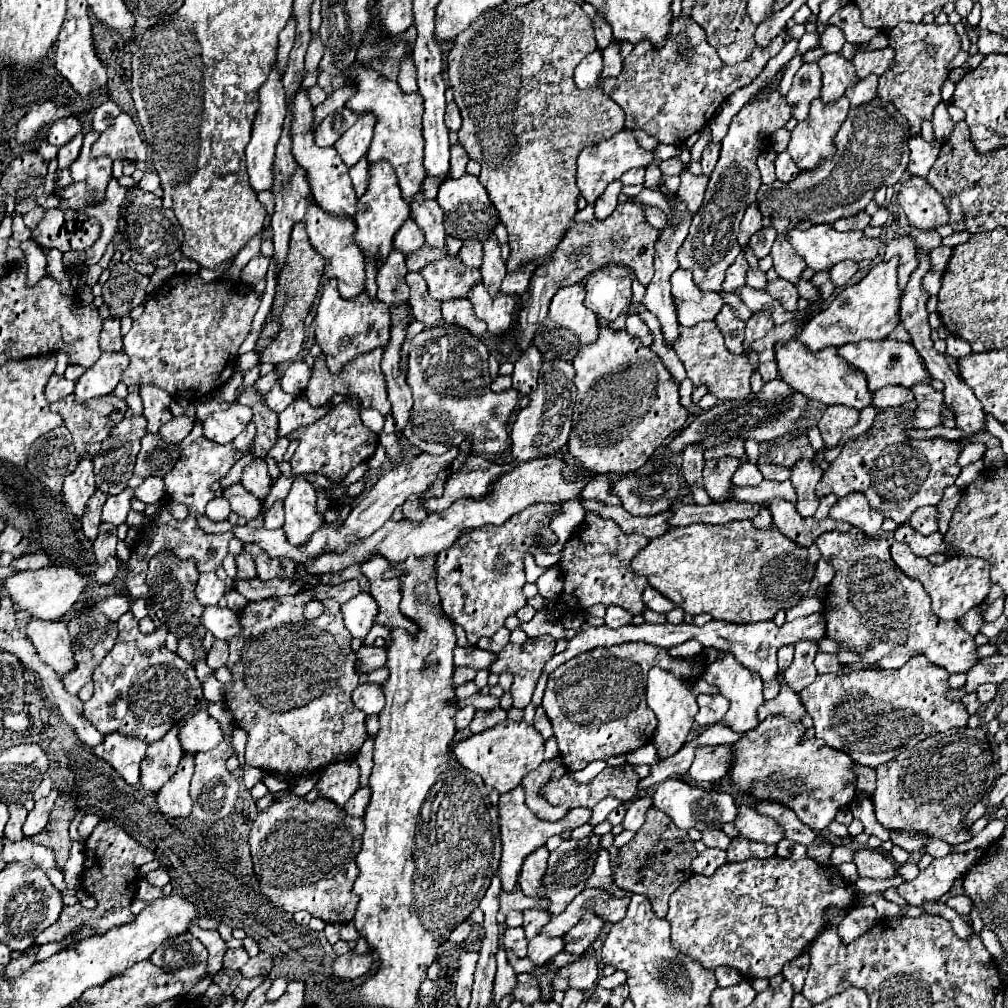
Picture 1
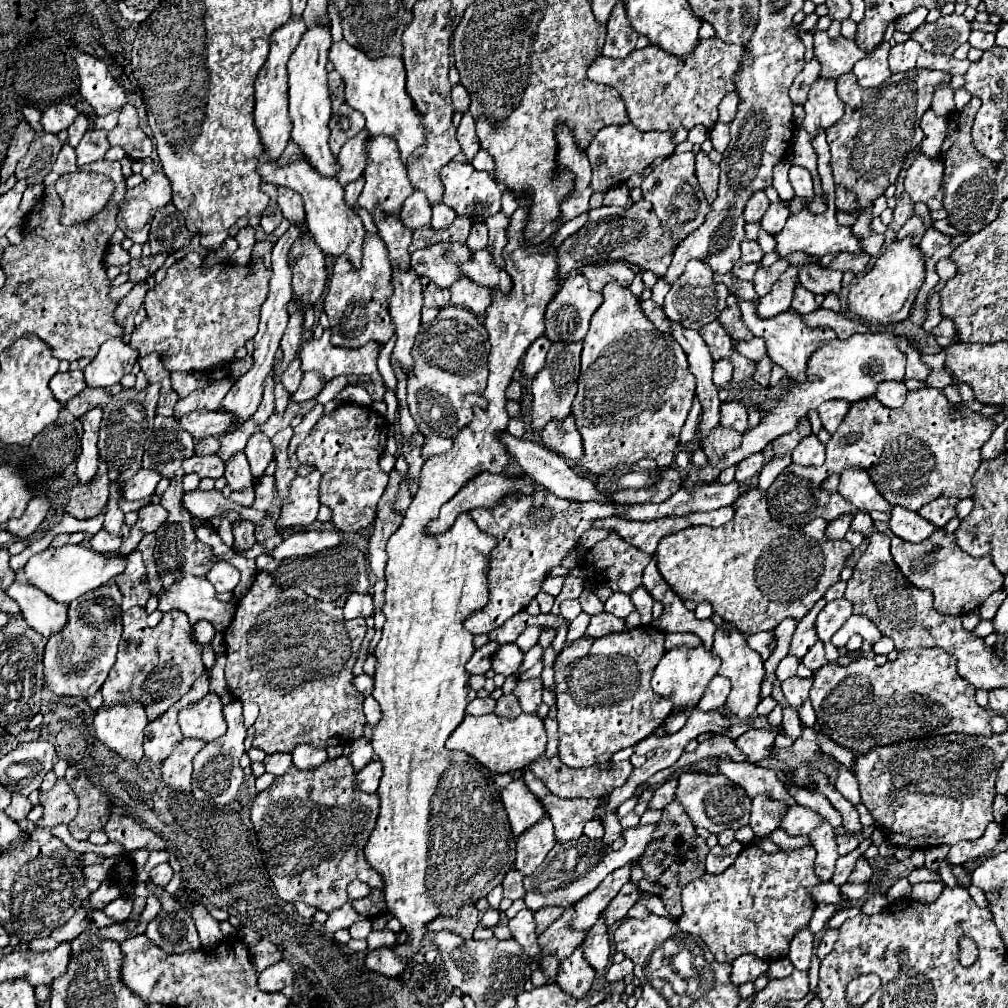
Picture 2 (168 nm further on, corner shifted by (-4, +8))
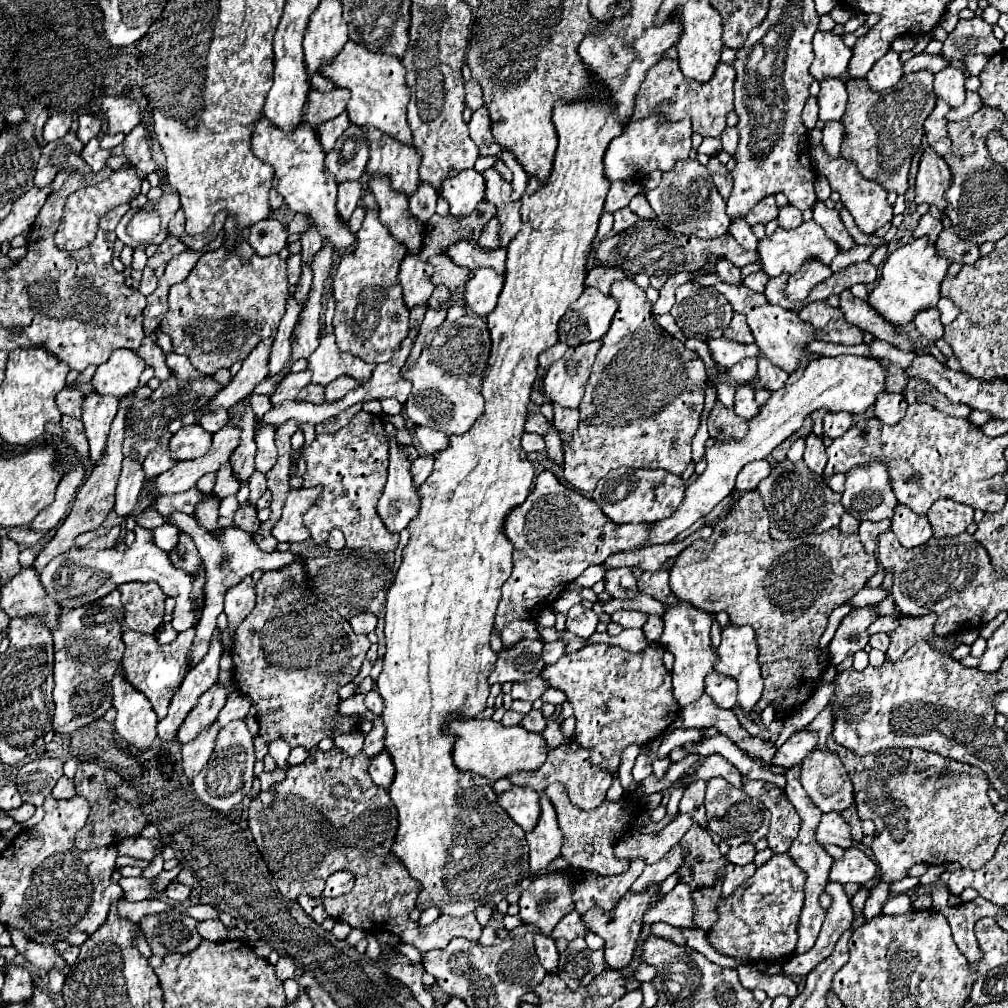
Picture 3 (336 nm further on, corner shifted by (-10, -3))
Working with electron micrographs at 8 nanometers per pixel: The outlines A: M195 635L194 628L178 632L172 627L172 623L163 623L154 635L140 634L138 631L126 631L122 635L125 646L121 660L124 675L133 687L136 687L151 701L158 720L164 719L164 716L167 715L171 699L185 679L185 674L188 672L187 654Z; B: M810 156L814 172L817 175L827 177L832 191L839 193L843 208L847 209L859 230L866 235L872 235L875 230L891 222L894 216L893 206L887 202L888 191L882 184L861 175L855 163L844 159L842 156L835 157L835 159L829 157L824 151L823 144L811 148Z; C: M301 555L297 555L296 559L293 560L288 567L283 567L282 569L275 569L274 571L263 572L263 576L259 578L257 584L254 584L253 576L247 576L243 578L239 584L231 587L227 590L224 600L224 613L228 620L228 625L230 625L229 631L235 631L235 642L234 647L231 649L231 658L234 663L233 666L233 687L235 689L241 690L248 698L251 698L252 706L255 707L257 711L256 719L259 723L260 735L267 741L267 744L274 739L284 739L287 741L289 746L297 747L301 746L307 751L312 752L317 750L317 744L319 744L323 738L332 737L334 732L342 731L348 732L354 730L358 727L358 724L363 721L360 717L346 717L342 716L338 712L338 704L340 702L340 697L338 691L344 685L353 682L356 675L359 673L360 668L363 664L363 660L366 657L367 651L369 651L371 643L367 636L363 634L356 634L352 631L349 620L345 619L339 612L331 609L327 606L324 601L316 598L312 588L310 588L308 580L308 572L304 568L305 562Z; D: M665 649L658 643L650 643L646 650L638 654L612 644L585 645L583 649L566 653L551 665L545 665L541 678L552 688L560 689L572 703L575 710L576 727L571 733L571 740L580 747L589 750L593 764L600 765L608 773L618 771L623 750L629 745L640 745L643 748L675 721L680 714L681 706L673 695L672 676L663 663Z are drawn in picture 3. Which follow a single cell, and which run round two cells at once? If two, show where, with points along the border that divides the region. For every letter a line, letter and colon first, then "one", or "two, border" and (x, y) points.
A: two, border (179, 632), (171, 642), (167, 643), (159, 642), (154, 635)
B: one
C: two, border (254, 584), (256, 602), (235, 631)
D: one

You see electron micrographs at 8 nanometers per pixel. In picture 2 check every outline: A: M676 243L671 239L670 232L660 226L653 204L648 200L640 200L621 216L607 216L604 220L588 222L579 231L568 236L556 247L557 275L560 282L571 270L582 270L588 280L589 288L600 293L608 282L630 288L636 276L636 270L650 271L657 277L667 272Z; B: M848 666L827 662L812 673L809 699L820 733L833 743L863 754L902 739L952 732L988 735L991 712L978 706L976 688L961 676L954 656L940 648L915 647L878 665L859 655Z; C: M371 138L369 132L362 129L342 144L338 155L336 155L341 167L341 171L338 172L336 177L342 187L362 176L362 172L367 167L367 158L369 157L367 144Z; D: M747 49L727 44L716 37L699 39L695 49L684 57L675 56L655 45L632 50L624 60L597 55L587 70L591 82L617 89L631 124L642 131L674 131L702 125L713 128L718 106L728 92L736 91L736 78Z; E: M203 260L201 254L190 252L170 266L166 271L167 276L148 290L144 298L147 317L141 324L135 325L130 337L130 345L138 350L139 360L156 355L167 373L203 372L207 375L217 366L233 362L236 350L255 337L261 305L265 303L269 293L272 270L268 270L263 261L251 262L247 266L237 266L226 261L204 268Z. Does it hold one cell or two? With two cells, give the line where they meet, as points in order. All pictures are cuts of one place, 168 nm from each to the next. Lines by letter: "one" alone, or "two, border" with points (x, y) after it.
A: two, border (582, 269), (586, 264), (624, 260), (635, 270)
B: one
C: one
D: one
E: one

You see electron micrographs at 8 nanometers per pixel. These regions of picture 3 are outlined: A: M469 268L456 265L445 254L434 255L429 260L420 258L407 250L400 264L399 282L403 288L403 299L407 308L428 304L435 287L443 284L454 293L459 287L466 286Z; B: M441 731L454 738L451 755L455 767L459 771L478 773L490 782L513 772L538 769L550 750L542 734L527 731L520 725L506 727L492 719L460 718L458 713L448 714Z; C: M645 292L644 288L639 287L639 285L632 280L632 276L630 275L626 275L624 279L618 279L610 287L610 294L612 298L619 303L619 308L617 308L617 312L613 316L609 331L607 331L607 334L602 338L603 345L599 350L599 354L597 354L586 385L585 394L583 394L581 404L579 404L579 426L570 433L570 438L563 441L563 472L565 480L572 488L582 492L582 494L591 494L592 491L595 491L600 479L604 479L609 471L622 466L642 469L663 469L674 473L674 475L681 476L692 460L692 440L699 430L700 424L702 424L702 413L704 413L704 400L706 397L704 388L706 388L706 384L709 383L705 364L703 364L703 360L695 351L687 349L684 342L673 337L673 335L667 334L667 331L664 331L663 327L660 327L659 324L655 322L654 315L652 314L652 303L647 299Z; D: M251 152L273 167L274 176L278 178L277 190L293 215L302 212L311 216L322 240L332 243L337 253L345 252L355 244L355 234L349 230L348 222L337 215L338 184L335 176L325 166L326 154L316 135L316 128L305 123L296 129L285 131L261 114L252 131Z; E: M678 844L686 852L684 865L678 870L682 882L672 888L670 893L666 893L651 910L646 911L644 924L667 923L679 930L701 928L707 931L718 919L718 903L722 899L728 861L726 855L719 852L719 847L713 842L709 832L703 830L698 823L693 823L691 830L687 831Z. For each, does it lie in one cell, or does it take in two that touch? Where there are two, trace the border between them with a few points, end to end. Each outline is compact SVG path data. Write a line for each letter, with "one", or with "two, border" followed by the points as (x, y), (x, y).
A: two, border (429, 260), (433, 267), (431, 281), (435, 286)
B: one
C: one
D: one
E: two, border (682, 882), (690, 889), (691, 898), (695, 906), (693, 920), (698, 927)

